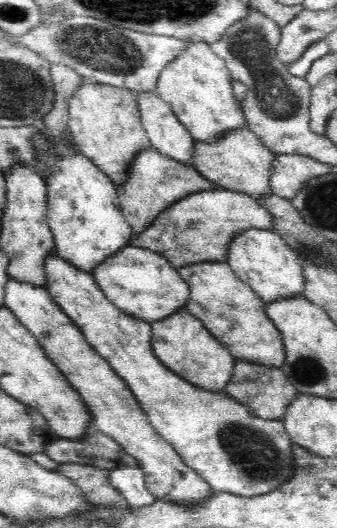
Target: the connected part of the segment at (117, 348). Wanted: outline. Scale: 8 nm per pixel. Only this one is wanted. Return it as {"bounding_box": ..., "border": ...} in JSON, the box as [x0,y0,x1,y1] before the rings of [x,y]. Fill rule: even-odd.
{"bounding_box":[43,247,293,497],"border":[[[55,247],[45,255],[43,288],[47,290],[49,297],[53,298],[53,302],[79,327],[89,346],[105,359],[117,376],[129,386],[141,408],[148,414],[149,423],[155,431],[173,446],[177,454],[183,458],[183,462],[195,470],[213,490],[253,497],[271,491],[289,477],[293,469],[292,439],[281,420],[261,419],[255,416],[249,407],[239,403],[225,391],[211,391],[193,385],[161,364],[161,360],[152,350],[151,324],[114,306],[95,282],[93,274],[63,259]]]}

